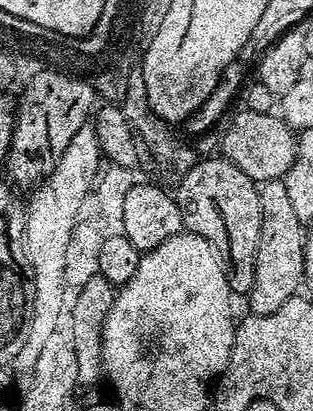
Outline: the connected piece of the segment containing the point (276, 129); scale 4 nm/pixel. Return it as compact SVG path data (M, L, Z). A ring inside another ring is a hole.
M245 109L238 112L221 140L222 157L239 166L254 183L282 179L294 161L294 154L297 153L294 131L274 113Z

